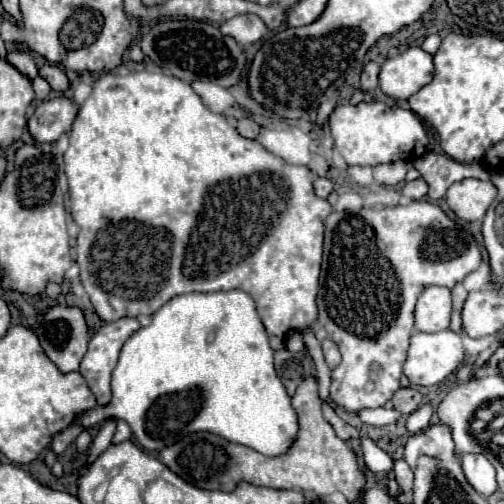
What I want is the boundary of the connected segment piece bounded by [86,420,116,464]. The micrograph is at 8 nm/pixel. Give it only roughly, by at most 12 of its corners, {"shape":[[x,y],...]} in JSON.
{"shape":[[106,420],[96,434],[86,462],[94,462],[112,440],[116,422]]}

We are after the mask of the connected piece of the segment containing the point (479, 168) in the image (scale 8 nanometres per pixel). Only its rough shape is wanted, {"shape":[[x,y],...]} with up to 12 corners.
{"shape":[[428,152],[414,168],[440,200],[464,178],[490,180],[482,164],[462,164]]}

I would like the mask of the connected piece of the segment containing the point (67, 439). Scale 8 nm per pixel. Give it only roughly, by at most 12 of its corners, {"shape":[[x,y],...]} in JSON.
{"shape":[[68,426],[54,436],[52,450],[60,454],[78,438],[84,428]]}

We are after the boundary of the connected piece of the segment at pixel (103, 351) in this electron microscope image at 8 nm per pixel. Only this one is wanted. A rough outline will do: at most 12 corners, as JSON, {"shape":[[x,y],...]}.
{"shape":[[136,318],[104,324],[90,340],[80,374],[98,406],[110,404],[110,376]]}

